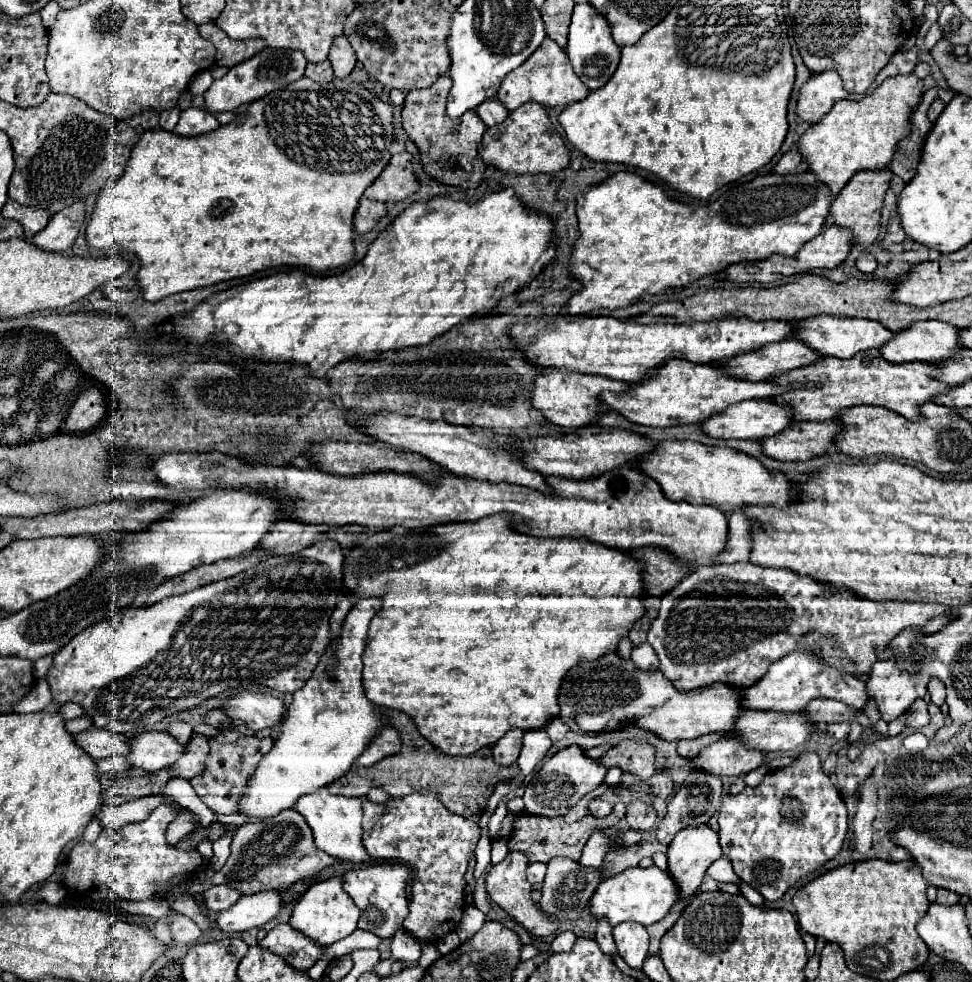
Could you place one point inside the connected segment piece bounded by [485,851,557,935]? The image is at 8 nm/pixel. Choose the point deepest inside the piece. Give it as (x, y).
(506, 884)

